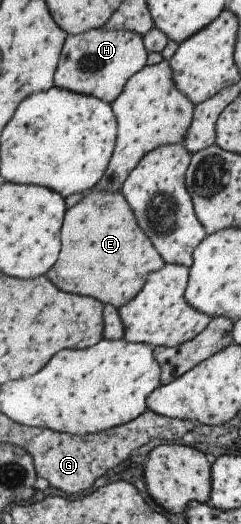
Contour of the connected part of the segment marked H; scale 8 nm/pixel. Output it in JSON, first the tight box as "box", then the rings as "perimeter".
{"box":[54,27,148,104],"perimeter":[[[103,27],[76,35],[67,35],[54,72],[54,86],[77,94],[91,95],[111,104],[125,83],[147,64],[148,52],[143,36],[131,31]]]}

